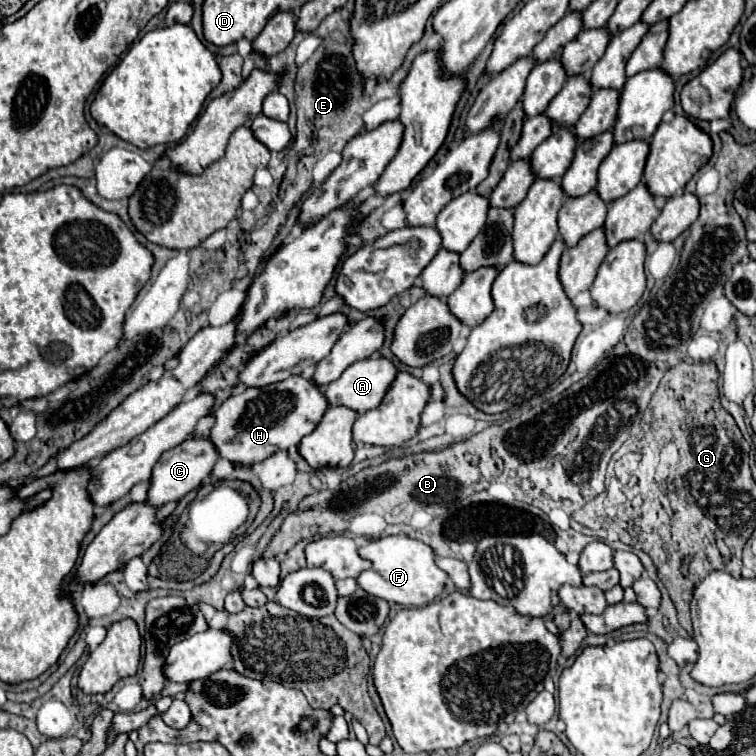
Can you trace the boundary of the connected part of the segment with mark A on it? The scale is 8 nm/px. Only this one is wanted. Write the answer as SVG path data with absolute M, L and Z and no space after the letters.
M372 354L366 360L360 360L360 362L350 364L338 380L330 382L326 386L324 398L328 400L330 406L338 406L340 404L340 406L346 406L346 408L362 414L362 412L374 410L382 402L382 398L384 398L388 386L392 384L392 380L396 378L396 374L398 374L398 370L394 368L394 364L390 360L382 358L380 354Z

